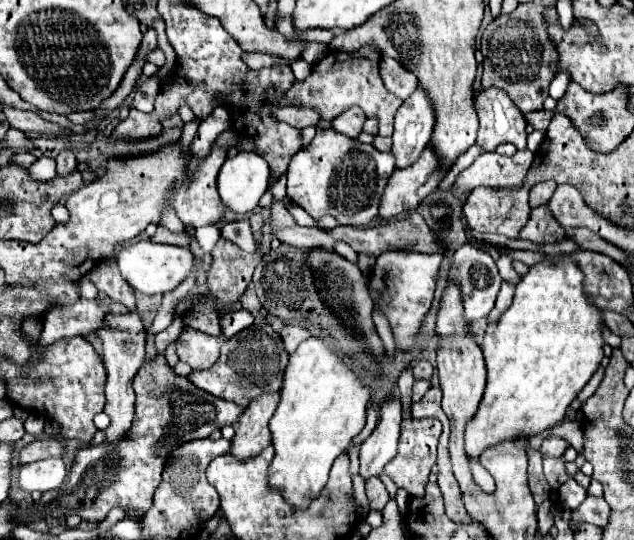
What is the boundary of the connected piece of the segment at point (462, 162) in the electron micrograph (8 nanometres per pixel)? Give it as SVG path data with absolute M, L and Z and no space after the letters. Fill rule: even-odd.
M474 144L466 154L462 154L460 158L458 158L458 162L450 168L450 172L446 174L446 180L442 180L442 184L440 184L440 188L442 190L448 190L452 184L454 184L454 180L458 178L458 174L462 172L462 170L466 170L472 162L474 162L474 158L476 156L480 156L482 154L482 148L478 148L478 144Z

